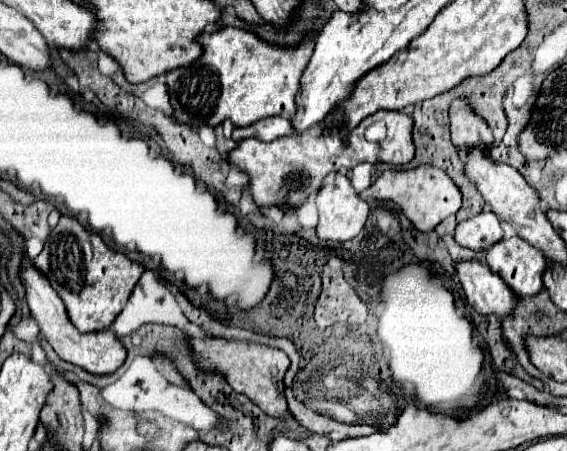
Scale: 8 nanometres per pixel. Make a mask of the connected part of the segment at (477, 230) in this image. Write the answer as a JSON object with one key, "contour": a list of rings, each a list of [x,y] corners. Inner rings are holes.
{"contour":[[[482,212],[466,222],[460,222],[454,232],[456,244],[470,250],[488,250],[492,244],[502,240],[502,228],[498,216],[492,212]]]}

